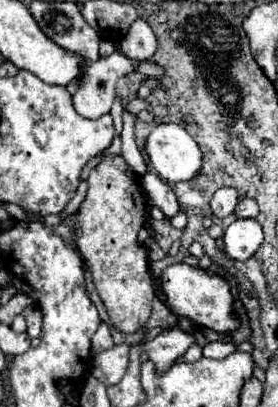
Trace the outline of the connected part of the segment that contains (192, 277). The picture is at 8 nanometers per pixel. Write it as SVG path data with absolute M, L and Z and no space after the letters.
M175 263L163 269L161 289L167 297L169 309L179 317L189 317L201 327L209 327L217 333L227 333L239 327L239 319L233 315L233 295L229 283L219 275L209 275L199 267L189 267L187 263Z

